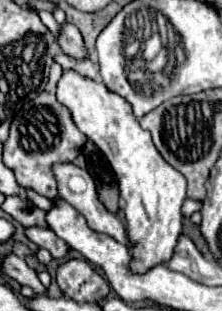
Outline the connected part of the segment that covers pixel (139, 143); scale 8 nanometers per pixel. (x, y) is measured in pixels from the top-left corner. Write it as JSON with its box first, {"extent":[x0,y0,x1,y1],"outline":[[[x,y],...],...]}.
{"extent":[57,71,187,273],"outline":[[[65,71],[57,83],[57,101],[71,111],[81,133],[87,135],[107,157],[119,183],[119,195],[127,215],[127,233],[131,239],[131,271],[145,273],[153,265],[167,261],[181,235],[181,203],[185,199],[187,181],[173,169],[161,153],[157,153],[149,131],[143,131],[133,115],[131,105],[117,93],[109,91],[101,81],[83,77],[77,71]]]}

